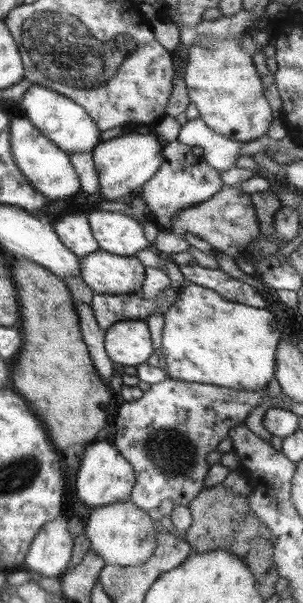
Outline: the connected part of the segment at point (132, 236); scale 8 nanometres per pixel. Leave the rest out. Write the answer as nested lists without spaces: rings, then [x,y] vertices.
[[[96,210],[87,214],[87,221],[98,249],[104,252],[135,256],[136,252],[149,246],[142,225],[128,213]]]

